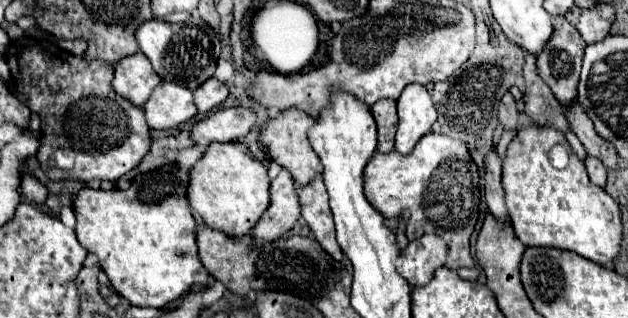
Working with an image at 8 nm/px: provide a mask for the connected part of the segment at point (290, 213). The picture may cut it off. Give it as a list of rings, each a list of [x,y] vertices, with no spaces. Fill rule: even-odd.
[[[281,168],[279,176],[271,182],[269,198],[269,208],[253,228],[253,246],[263,246],[281,238],[297,224],[301,216],[299,200],[293,188],[293,178],[285,168]]]

